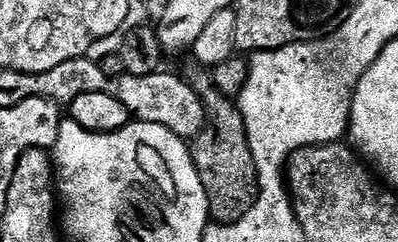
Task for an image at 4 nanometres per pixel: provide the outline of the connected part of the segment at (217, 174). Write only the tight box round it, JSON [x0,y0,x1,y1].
[183,63,259,225]

